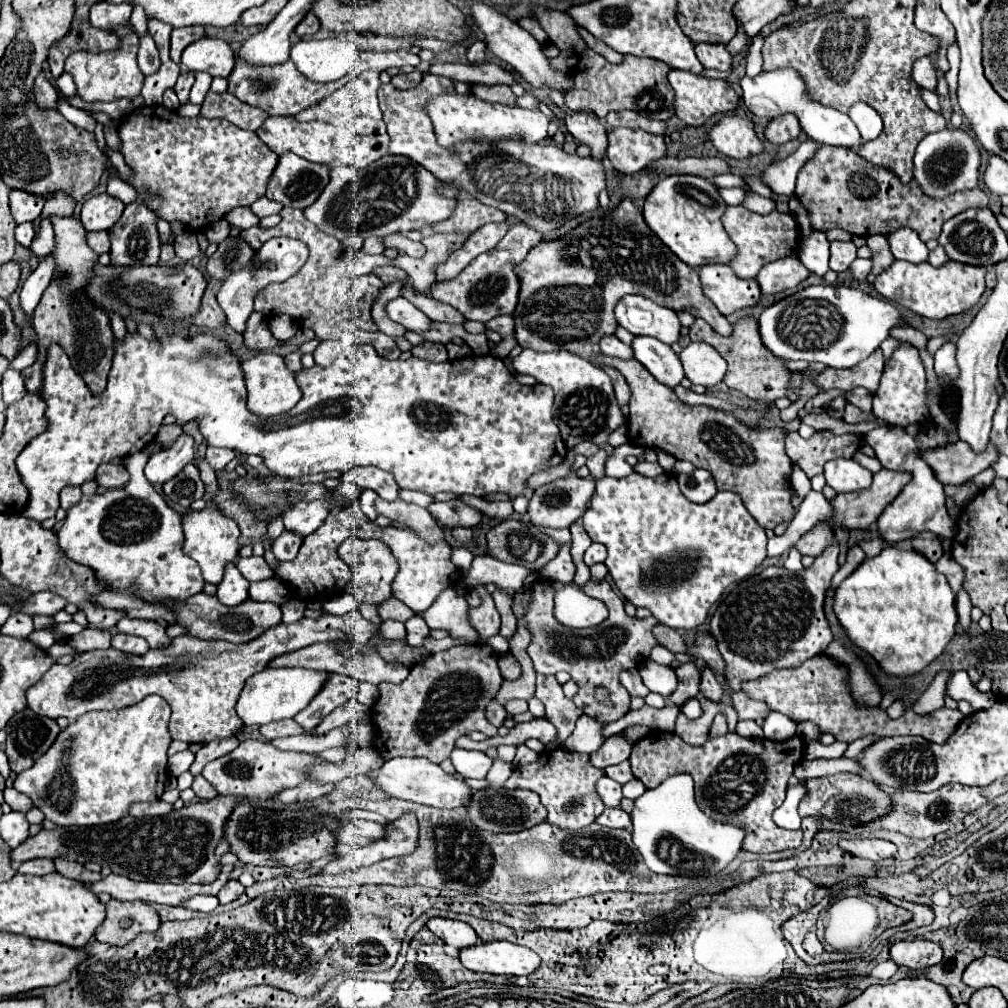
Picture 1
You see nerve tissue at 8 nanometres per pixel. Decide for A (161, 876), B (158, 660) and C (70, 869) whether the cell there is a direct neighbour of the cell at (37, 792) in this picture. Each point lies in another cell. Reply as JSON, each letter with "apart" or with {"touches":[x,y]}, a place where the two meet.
{"A":{"touches":[94,825]},"B":{"touches":[135,704]},"C":"apart"}

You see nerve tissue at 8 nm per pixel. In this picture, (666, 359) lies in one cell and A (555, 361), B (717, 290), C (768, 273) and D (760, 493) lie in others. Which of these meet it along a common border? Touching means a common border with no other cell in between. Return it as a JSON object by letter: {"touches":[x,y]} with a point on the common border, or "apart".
{"A":"apart","B":"apart","C":"apart","D":{"touches":[652,374]}}

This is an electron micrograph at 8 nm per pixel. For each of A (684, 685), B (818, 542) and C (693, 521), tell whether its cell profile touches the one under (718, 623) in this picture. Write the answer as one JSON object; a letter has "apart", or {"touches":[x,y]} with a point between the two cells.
{"A":"apart","B":{"touches":[824,547]},"C":{"touches":[738,581]}}

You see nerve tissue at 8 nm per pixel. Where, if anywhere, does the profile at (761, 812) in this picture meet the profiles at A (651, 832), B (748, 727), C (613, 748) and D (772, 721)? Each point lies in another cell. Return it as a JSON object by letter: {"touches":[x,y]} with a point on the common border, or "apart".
{"A":{"touches":[700,807]},"B":{"touches":[746,737]},"C":{"touches":[631,751]},"D":{"touches":[778,741]}}

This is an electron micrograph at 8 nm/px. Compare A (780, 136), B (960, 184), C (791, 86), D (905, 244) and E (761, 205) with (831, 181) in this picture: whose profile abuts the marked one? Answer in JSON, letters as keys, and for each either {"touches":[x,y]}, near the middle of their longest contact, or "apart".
{"A":"apart","B":{"touches":[940,198]},"C":{"touches":[839,145]},"D":{"touches":[910,228]},"E":"apart"}

